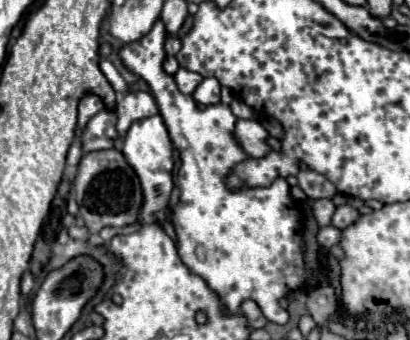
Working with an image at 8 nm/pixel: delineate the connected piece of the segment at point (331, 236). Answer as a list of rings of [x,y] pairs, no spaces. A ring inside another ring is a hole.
[[[332,225],[320,227],[318,233],[316,233],[316,239],[318,239],[318,243],[320,243],[322,247],[330,249],[332,245],[338,245],[338,241],[340,241],[340,229],[336,229],[336,227],[332,227]]]

